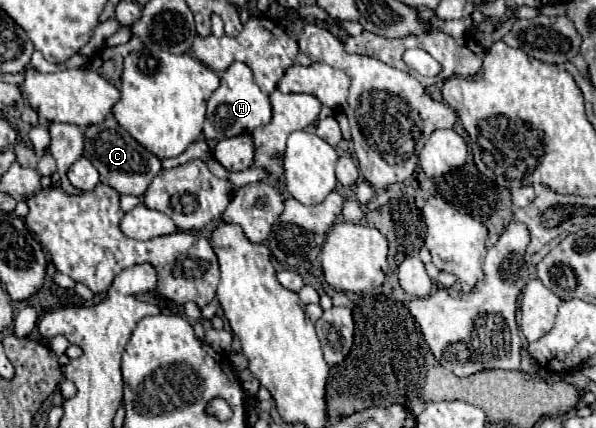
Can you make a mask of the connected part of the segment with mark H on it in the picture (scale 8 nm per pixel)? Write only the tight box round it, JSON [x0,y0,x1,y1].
[203,62,271,142]

